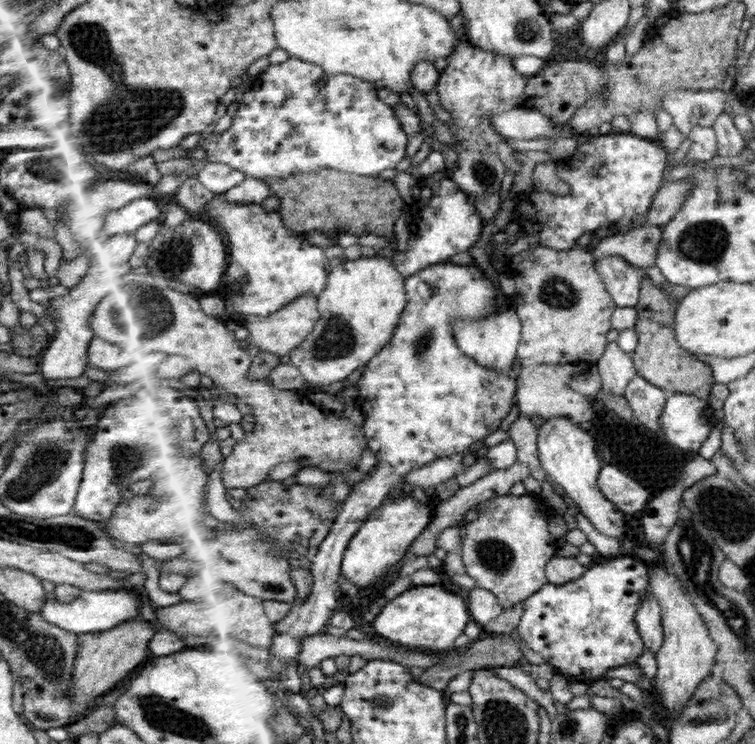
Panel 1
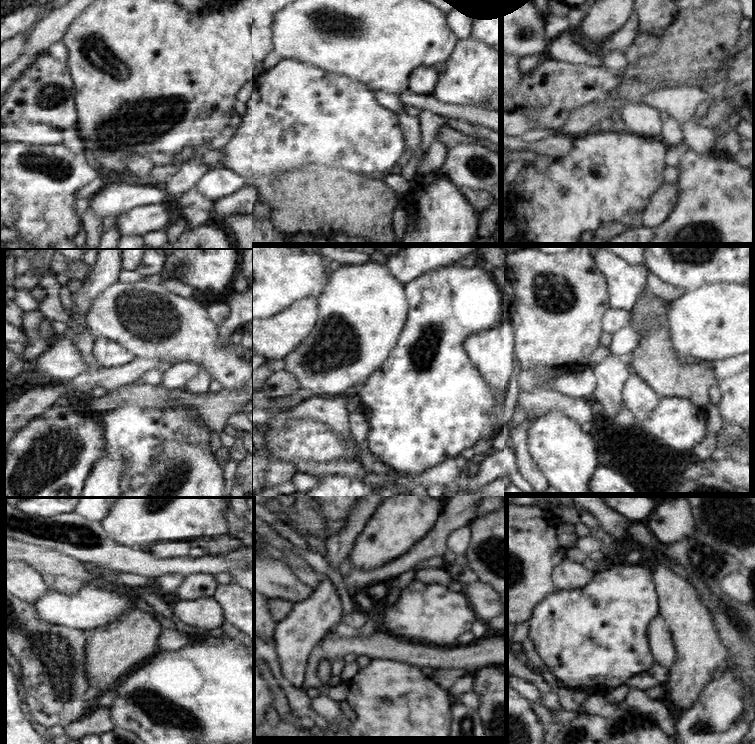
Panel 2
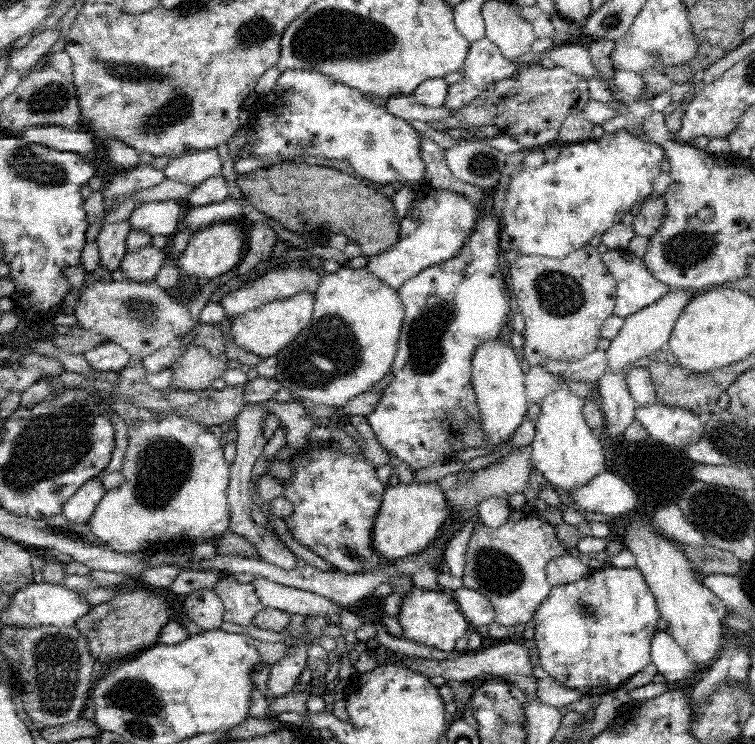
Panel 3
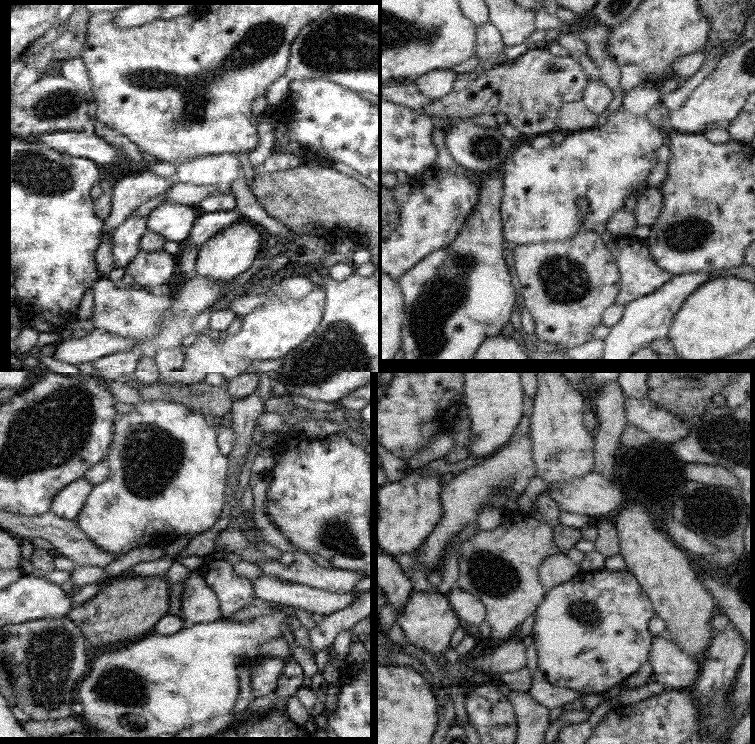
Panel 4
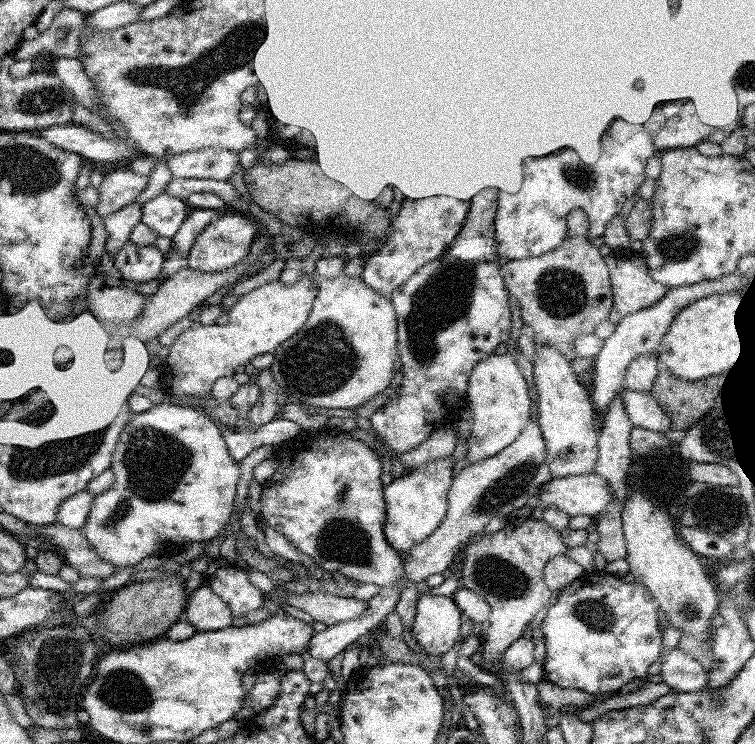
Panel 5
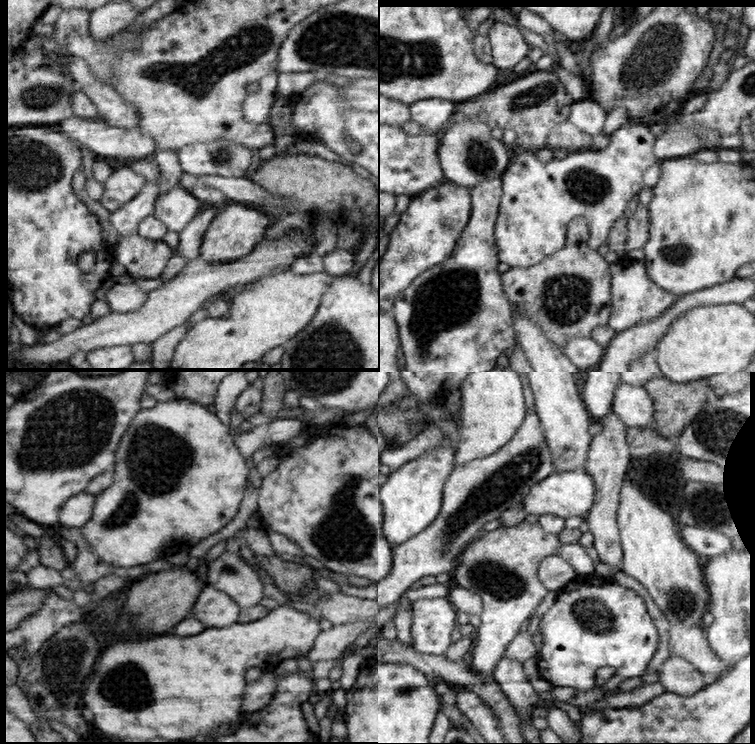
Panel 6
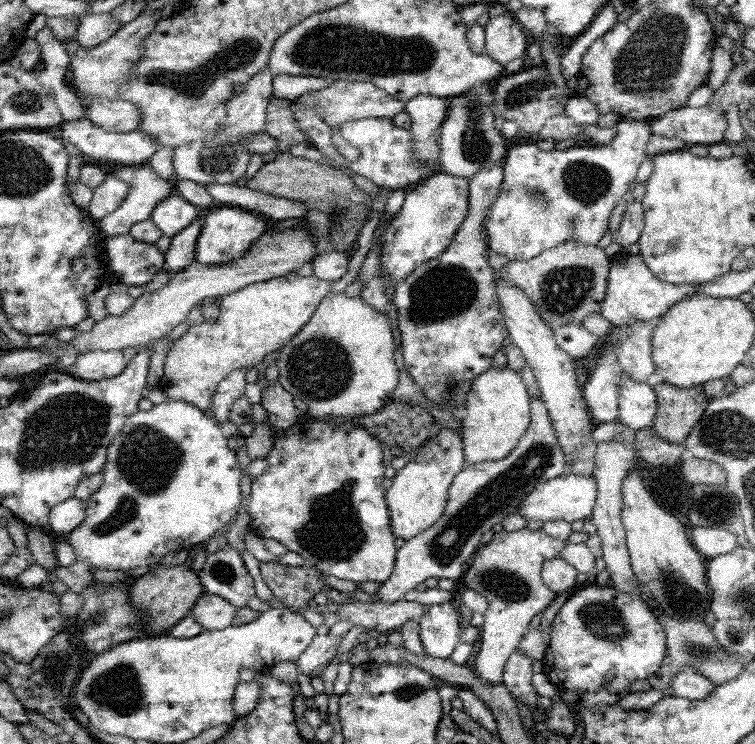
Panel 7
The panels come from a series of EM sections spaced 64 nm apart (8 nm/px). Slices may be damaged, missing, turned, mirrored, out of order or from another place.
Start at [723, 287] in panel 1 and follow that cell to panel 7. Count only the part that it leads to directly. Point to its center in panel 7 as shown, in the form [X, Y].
[702, 339]

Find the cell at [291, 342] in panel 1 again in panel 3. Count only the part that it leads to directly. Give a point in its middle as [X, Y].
[266, 331]

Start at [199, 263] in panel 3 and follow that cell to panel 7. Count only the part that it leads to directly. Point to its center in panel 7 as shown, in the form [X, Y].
[227, 233]

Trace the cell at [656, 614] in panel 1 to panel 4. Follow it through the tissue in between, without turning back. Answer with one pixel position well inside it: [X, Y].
[676, 671]

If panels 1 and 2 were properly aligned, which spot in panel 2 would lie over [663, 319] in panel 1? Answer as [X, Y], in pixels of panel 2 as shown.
[659, 321]

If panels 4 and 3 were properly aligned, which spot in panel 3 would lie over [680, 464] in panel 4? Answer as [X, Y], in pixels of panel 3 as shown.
[686, 464]

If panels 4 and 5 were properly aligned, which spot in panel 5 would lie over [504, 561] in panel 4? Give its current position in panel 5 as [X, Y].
[510, 561]

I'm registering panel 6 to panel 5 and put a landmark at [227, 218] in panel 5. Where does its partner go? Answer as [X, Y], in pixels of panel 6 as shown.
[235, 213]

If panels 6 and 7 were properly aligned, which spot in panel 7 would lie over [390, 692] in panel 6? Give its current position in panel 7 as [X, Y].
[396, 693]

